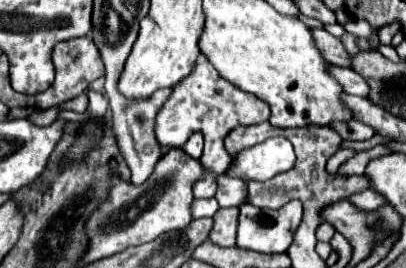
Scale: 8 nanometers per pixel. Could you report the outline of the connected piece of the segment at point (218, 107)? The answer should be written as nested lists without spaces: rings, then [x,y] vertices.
[[[198,60],[194,70],[174,86],[170,98],[160,108],[156,116],[156,138],[162,146],[180,146],[184,140],[188,140],[190,134],[202,132],[205,142],[205,153],[200,162],[206,169],[194,182],[194,198],[212,198],[218,190],[216,178],[224,174],[224,168],[230,164],[230,156],[224,148],[224,138],[230,130],[236,126],[254,126],[260,122],[266,122],[270,118],[270,108],[262,100],[256,100],[256,96],[248,96],[246,92],[240,92],[238,88],[232,88],[212,66],[208,60]]]

